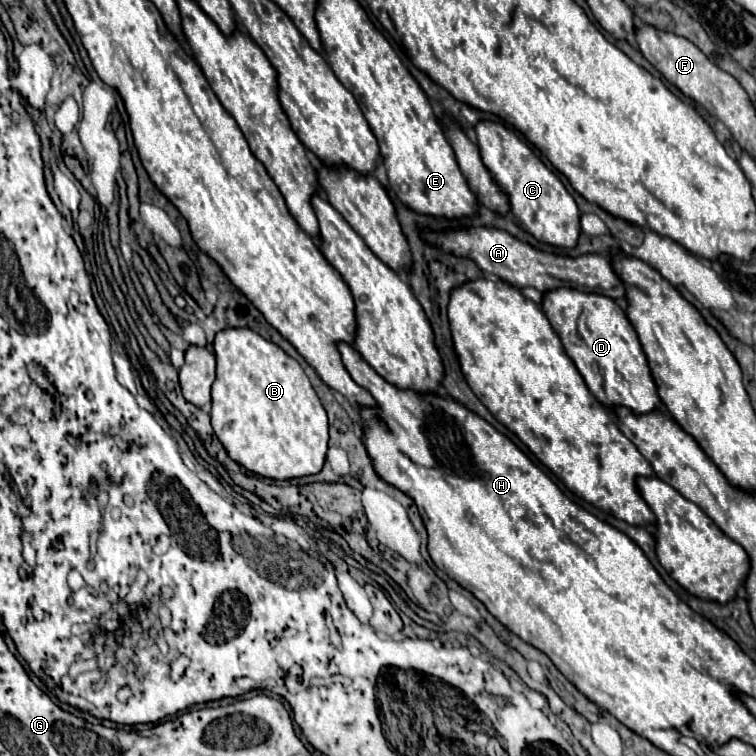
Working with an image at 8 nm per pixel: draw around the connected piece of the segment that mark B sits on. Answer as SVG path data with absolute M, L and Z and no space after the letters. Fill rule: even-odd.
M227 328L213 342L217 378L211 398L211 426L229 458L249 472L291 480L317 474L327 454L327 414L303 368L277 344L249 328Z

